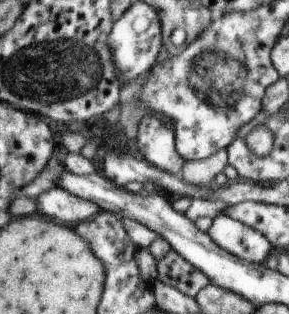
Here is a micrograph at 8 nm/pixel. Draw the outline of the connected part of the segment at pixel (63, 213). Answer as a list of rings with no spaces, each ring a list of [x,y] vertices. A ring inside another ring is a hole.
[[[57,187],[43,191],[35,201],[37,201],[37,213],[41,213],[49,219],[71,223],[71,225],[89,221],[99,211],[99,207],[95,203],[81,199],[65,189],[57,189]]]

